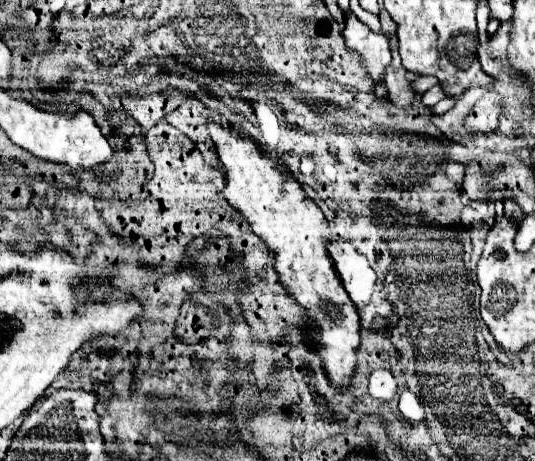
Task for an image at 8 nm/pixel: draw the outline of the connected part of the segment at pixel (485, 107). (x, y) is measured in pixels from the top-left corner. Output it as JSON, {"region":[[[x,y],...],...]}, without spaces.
{"region":[[[496,92],[484,94],[470,110],[464,120],[464,126],[470,134],[492,134],[498,132],[498,118],[500,118],[500,96]]]}

